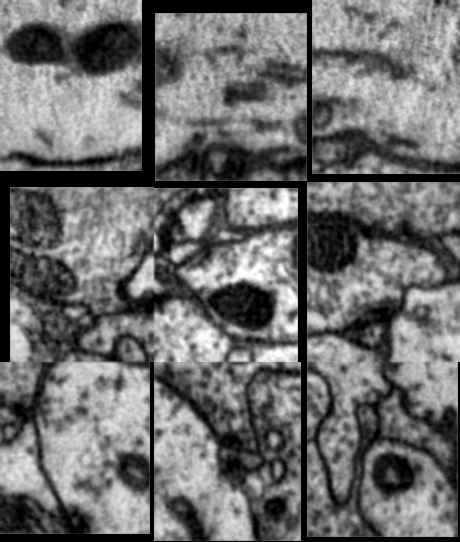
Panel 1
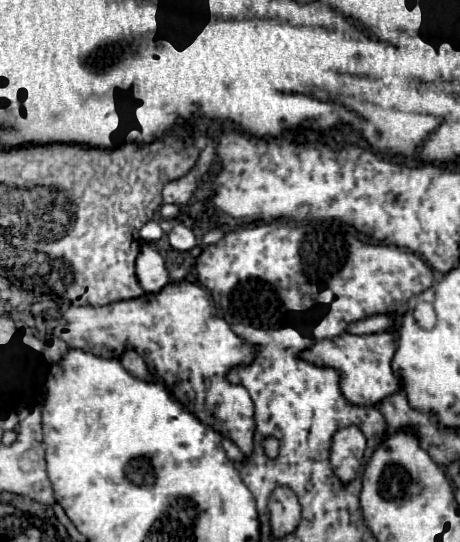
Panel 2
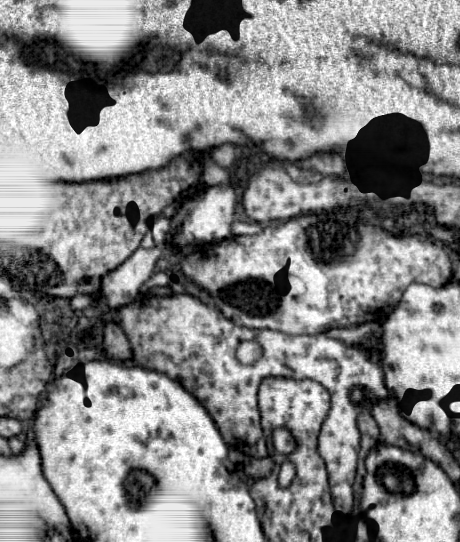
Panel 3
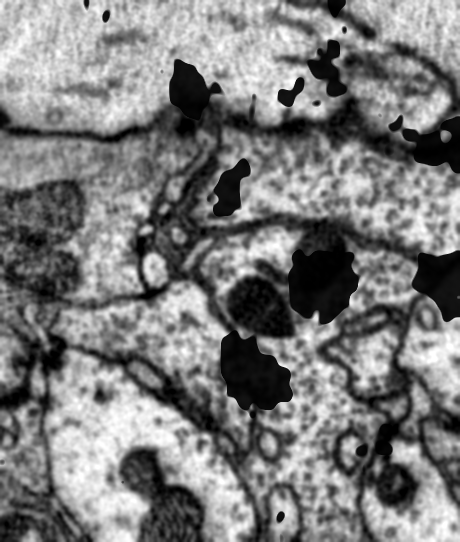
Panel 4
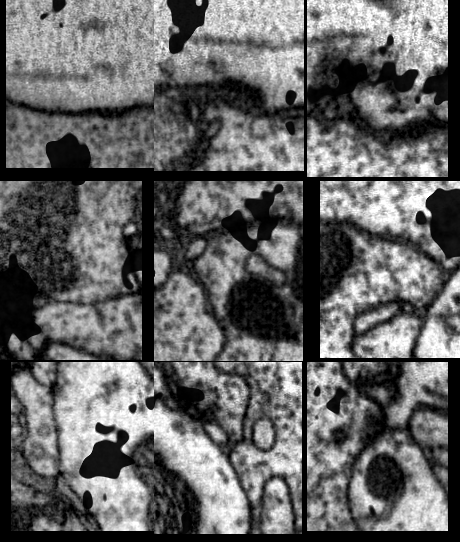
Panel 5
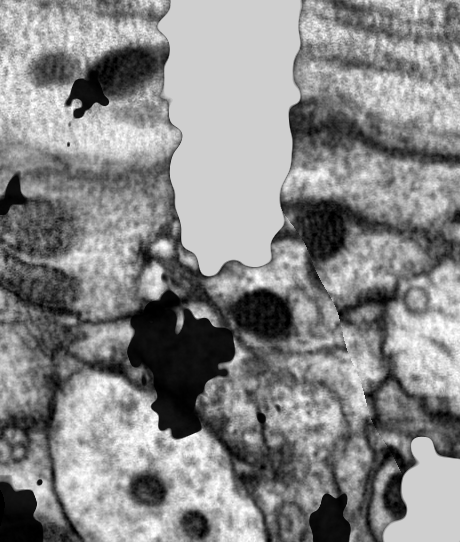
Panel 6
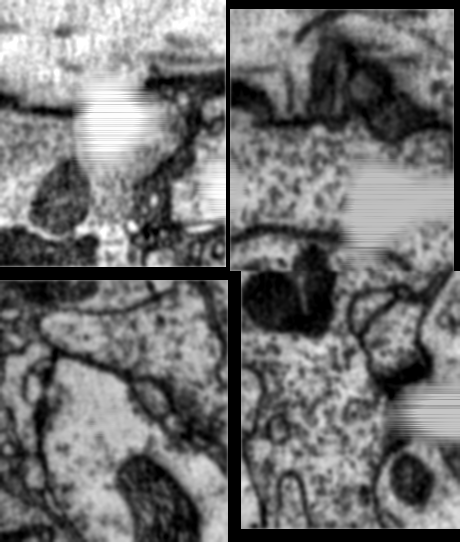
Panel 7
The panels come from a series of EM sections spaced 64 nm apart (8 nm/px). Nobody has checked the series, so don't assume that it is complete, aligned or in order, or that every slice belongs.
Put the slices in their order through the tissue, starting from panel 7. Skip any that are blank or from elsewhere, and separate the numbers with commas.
7, 5, 4, 2, 6, 1, 3

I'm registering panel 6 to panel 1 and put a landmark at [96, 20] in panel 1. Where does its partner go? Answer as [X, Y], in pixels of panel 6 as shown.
[116, 44]

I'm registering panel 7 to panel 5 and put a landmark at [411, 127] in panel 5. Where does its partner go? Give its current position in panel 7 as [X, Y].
[417, 139]

